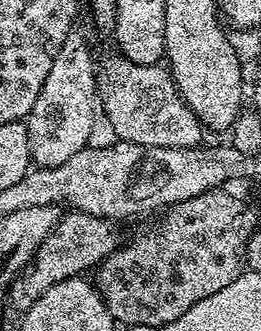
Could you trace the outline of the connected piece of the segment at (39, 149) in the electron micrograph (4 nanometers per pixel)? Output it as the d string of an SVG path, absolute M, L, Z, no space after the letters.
M79 31L69 33L66 43L62 43L62 51L54 59L54 67L50 67L50 75L46 75L46 83L42 83L42 91L38 91L38 99L34 99L34 107L26 118L30 135L30 151L33 162L37 166L53 169L58 163L66 163L70 155L78 155L89 144L92 128L98 121L98 61L92 58L92 49L88 41Z

